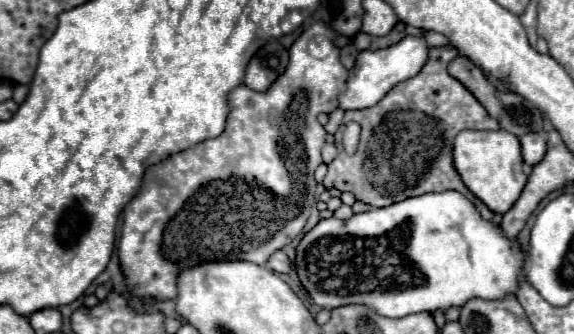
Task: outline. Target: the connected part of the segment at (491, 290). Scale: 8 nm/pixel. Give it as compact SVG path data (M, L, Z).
M445 190L445 192L431 192L431 194L421 194L421 196L413 196L401 202L395 202L391 206L385 208L373 208L369 212L363 214L353 214L353 218L349 220L337 220L337 218L327 218L321 220L311 232L305 234L305 238L301 240L301 244L297 246L297 260L295 260L295 268L299 274L299 280L303 282L305 290L309 292L309 296L313 298L313 302L317 306L327 306L327 308L337 308L337 306L345 306L345 304L365 304L369 308L373 308L377 314L387 316L387 318L403 318L409 314L419 314L419 312L445 312L451 306L461 308L465 306L465 302L473 300L473 298L483 298L483 300L501 300L507 298L511 294L517 292L519 288L519 276L523 272L527 254L523 252L521 244L517 238L507 238L507 234L501 230L499 224L493 224L491 220L483 220L483 216L479 214L477 206L463 196L457 190Z

